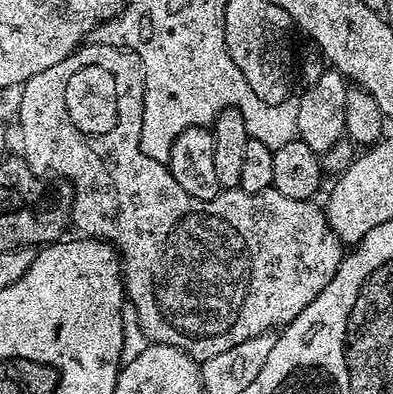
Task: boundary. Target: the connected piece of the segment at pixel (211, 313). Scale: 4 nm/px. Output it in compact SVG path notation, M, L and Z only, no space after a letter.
M90 44L82 45L74 50L71 56L67 56L63 60L59 60L59 64L55 64L55 68L47 68L47 72L39 72L39 76L31 76L20 87L21 103L17 106L17 122L21 125L21 150L25 153L23 158L24 165L30 166L33 173L41 176L44 175L44 170L54 170L57 174L62 174L67 181L73 182L73 198L71 194L71 222L75 227L78 226L80 233L85 236L92 236L101 239L102 242L108 242L114 250L117 251L117 257L121 259L121 276L125 283L125 293L127 300L131 304L135 304L135 312L139 316L139 328L143 328L146 339L150 343L158 346L170 346L171 348L179 348L187 357L192 358L194 362L200 364L206 362L208 358L219 356L219 352L227 352L227 348L235 348L235 344L243 344L243 340L251 340L260 334L268 334L276 331L278 328L288 326L291 320L295 320L295 316L299 316L299 312L303 312L303 308L307 308L307 304L311 304L311 300L315 300L315 296L319 296L319 292L323 292L323 288L327 288L327 284L331 284L331 280L335 276L335 272L339 268L343 257L343 243L341 237L335 233L332 227L329 226L329 220L324 209L321 210L316 206L316 201L310 200L291 200L291 196L283 196L283 192L272 188L263 192L255 192L248 194L239 188L236 190L222 190L220 194L215 196L215 200L199 200L195 196L187 196L187 192L183 192L183 188L179 188L179 184L175 184L175 176L171 176L168 165L159 160L151 160L151 156L147 156L141 147L141 129L143 128L143 104L145 103L145 72L141 69L141 61L136 54L122 48L117 44L104 44L105 46L89 46Z

